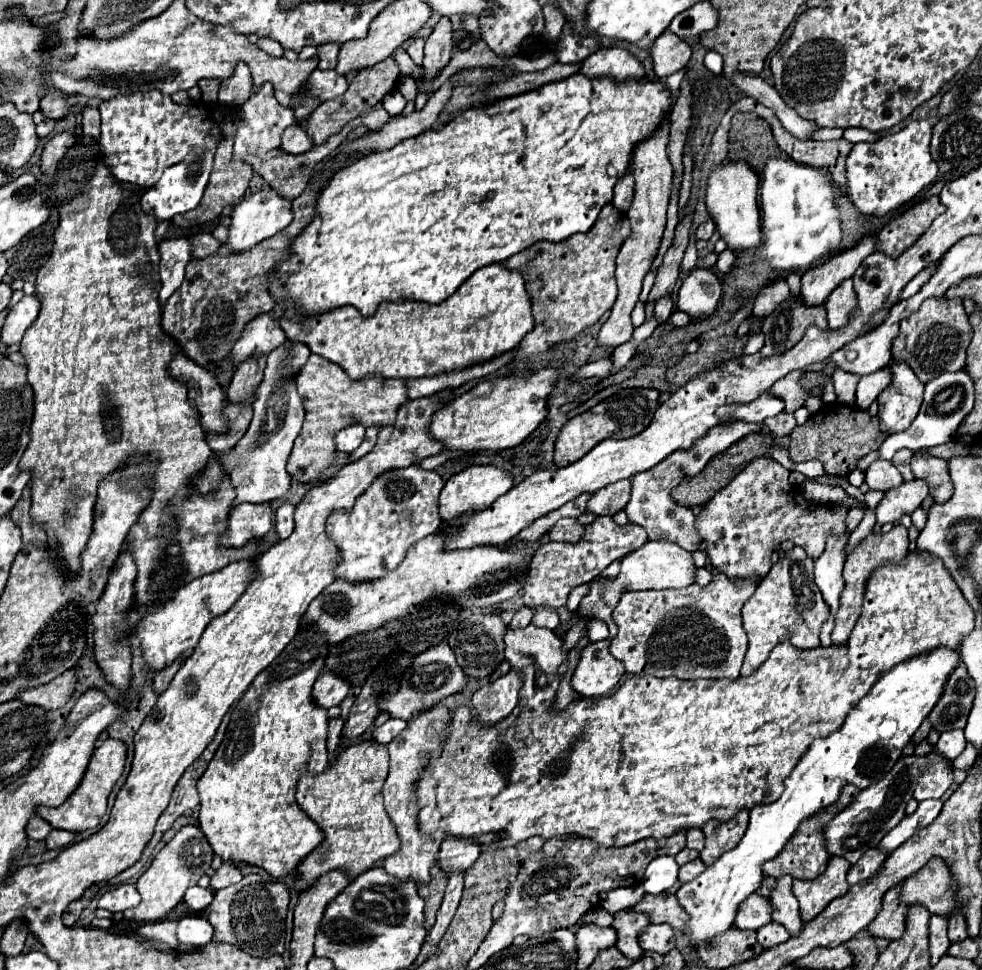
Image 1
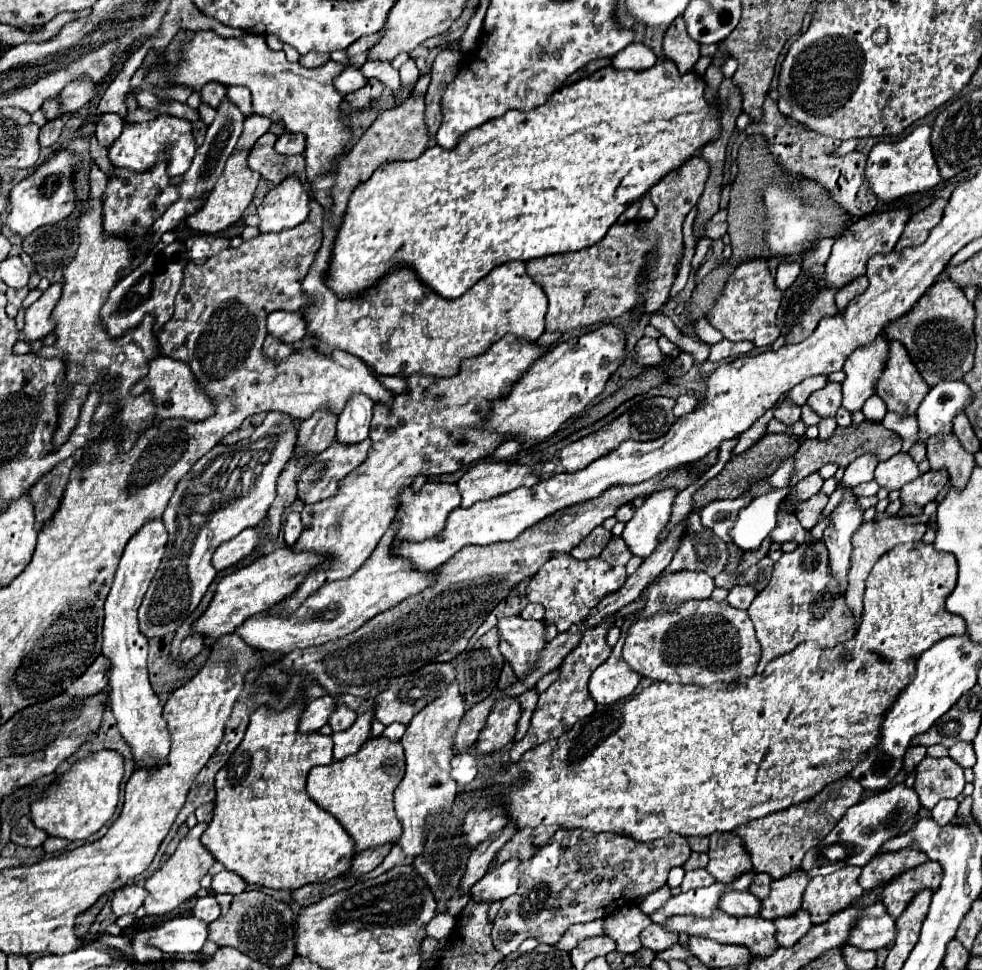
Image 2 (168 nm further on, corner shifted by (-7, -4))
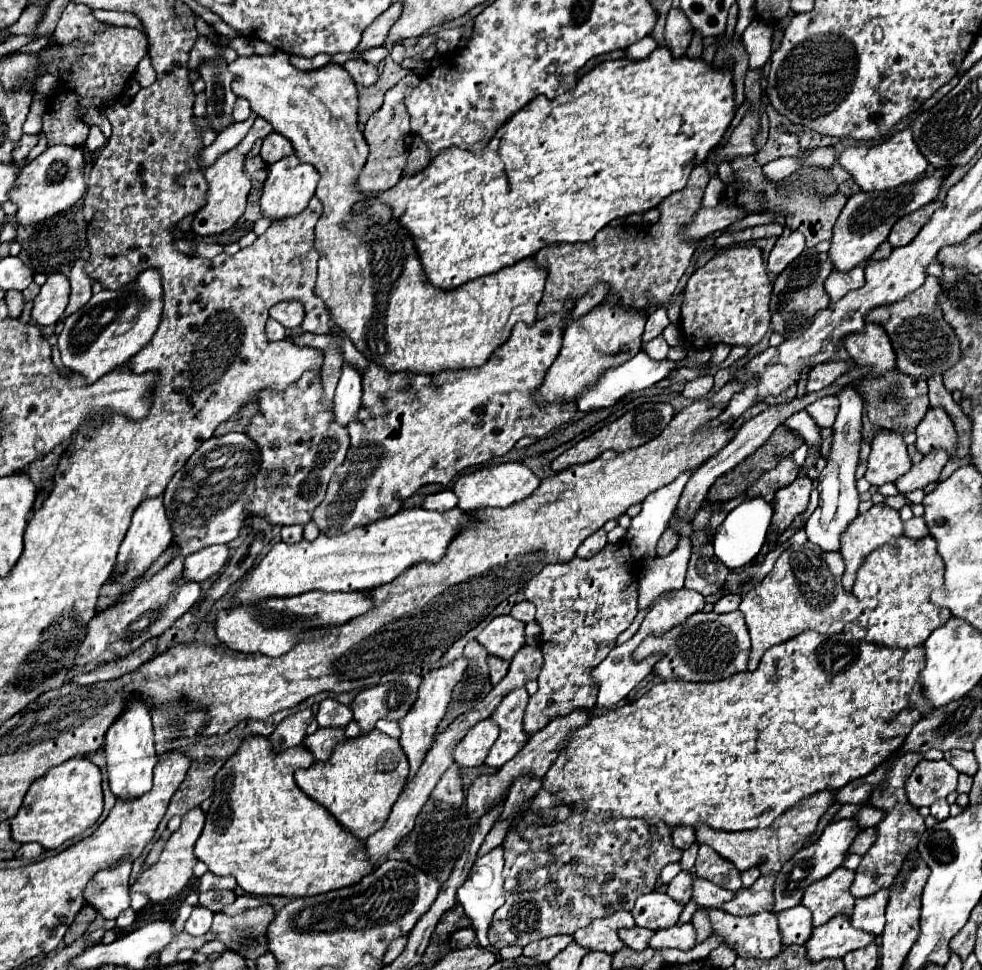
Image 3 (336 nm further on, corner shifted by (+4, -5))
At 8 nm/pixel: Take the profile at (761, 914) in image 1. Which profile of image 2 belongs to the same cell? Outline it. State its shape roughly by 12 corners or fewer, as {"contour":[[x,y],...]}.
{"contour":[[726,892],[720,908],[732,916],[758,916],[752,892]]}

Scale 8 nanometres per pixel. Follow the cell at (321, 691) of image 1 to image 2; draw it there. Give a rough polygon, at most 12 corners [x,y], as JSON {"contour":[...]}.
{"contour":[[332,696],[310,702],[298,732],[310,734],[328,722],[336,708]]}

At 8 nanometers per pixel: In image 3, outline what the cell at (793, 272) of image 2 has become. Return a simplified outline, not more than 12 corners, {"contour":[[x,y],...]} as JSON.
{"contour":[[781,235],[767,259],[767,269],[779,275],[805,249],[805,237]]}

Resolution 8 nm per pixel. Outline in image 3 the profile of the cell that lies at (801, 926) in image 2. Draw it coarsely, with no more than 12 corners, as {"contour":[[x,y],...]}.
{"contour":[[803,905],[777,913],[781,943],[811,937],[811,913]]}

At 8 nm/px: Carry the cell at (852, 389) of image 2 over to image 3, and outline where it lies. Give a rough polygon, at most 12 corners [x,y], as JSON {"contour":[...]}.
{"contour":[[839,393],[833,447],[821,471],[819,507],[805,523],[811,543],[841,549],[859,515],[863,399]]}

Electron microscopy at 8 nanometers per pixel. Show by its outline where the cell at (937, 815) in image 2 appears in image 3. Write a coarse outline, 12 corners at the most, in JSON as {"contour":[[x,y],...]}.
{"contour":[[945,799],[931,805],[935,819],[949,817],[949,803]]}

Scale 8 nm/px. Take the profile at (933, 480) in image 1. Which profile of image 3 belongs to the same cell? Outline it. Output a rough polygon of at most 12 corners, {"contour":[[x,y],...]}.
{"contour":[[929,409],[917,425],[921,455],[943,449],[953,459],[957,431],[943,409]]}

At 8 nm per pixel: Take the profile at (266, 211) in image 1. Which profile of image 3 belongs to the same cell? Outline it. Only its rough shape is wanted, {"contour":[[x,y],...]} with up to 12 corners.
{"contour":[[283,157],[269,167],[259,201],[263,217],[299,215],[319,173]]}

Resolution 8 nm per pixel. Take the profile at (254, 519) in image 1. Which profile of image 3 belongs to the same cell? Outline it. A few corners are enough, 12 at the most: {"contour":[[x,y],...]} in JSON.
{"contour":[[227,545],[205,547],[185,559],[183,579],[205,581],[229,557]]}

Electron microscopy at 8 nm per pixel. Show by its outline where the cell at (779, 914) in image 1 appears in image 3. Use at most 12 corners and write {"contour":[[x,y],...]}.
{"contour":[[777,873],[761,875],[751,889],[739,889],[725,911],[755,915],[769,911]]}

